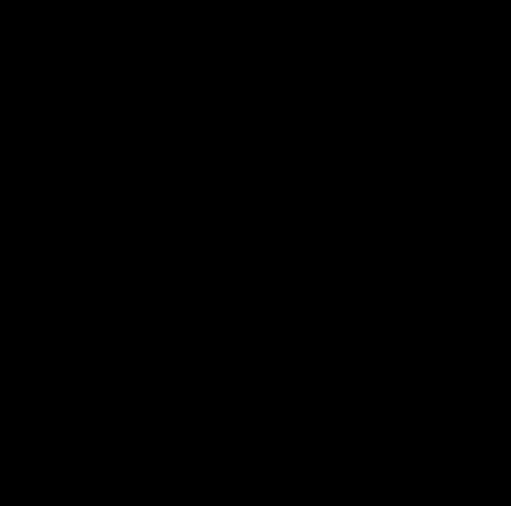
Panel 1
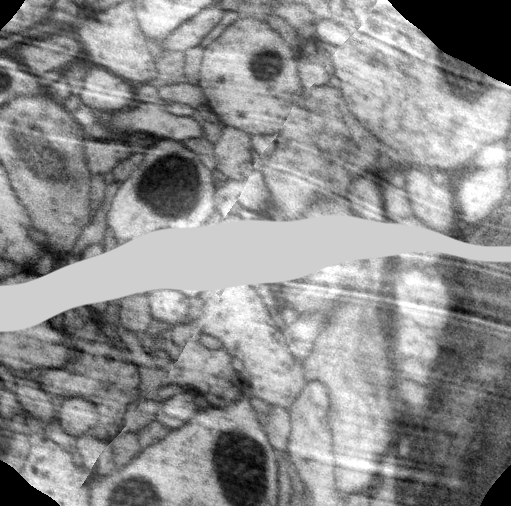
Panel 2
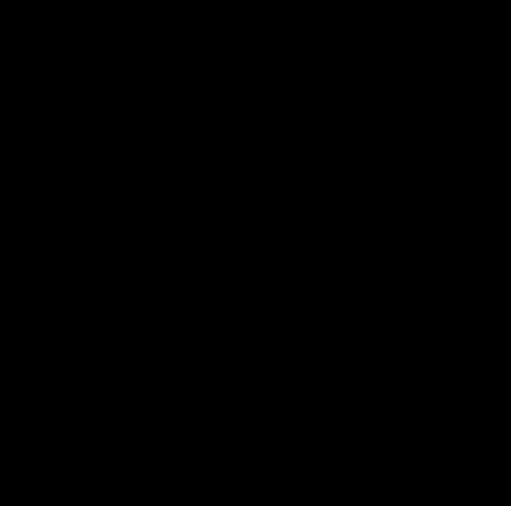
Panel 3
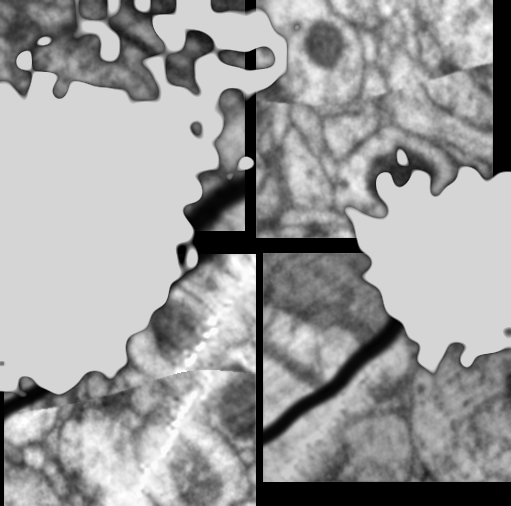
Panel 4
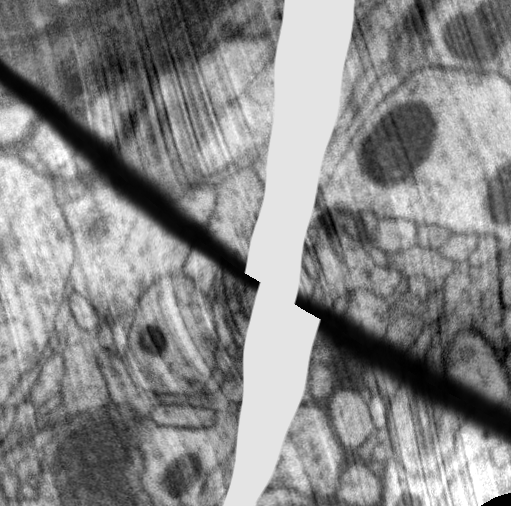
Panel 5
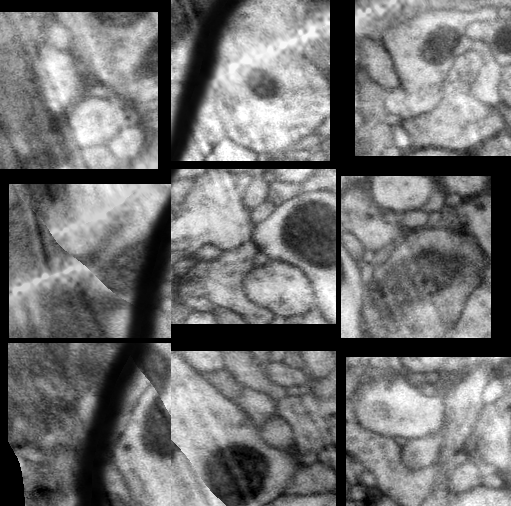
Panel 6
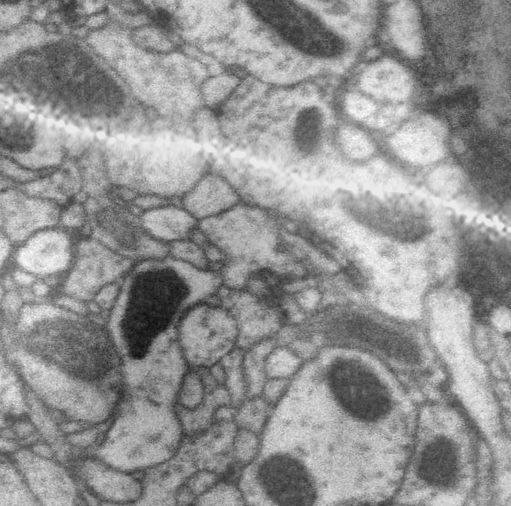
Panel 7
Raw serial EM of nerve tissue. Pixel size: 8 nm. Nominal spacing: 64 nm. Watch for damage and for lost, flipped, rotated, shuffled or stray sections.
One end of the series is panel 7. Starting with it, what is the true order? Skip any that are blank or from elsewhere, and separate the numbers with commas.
7, 6, 5, 2, 4

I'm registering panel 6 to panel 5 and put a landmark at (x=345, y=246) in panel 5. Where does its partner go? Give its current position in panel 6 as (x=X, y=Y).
(x=202, y=291)

